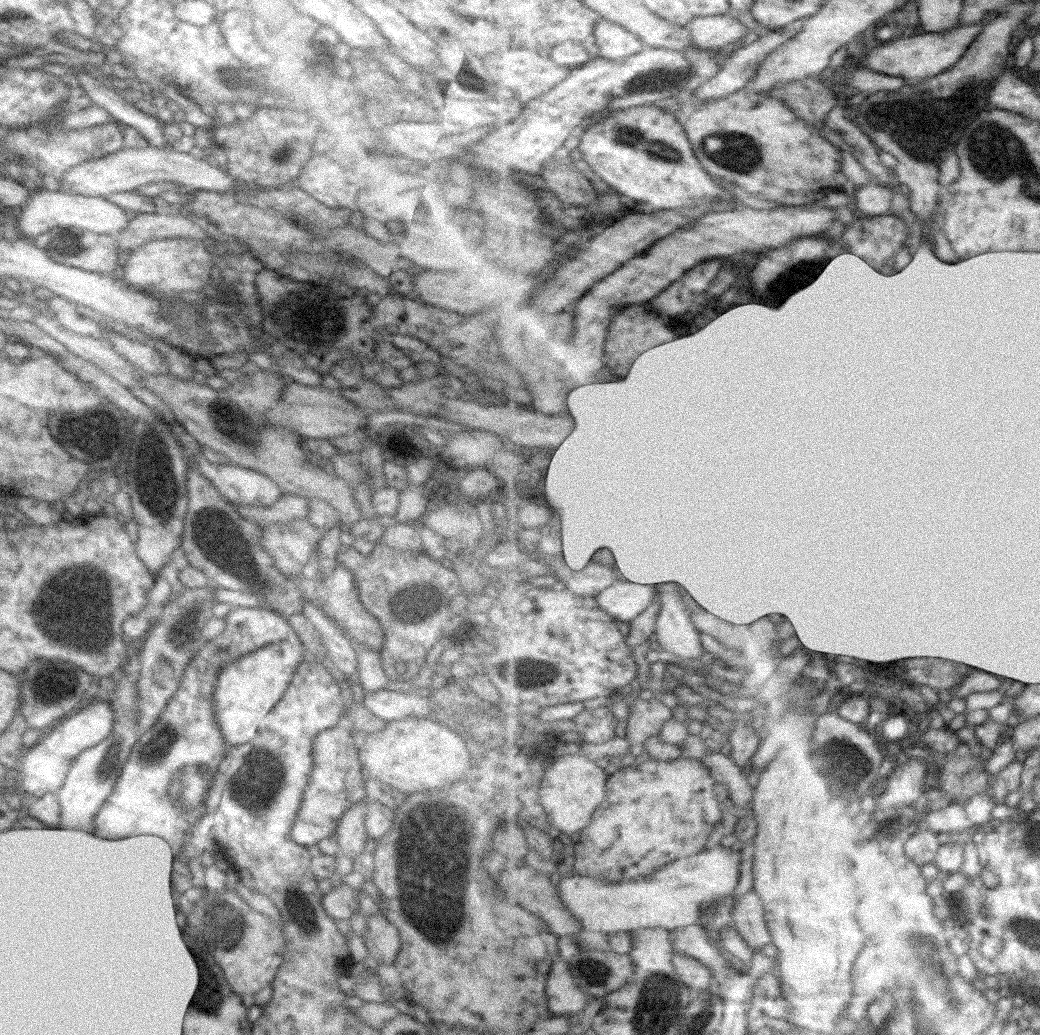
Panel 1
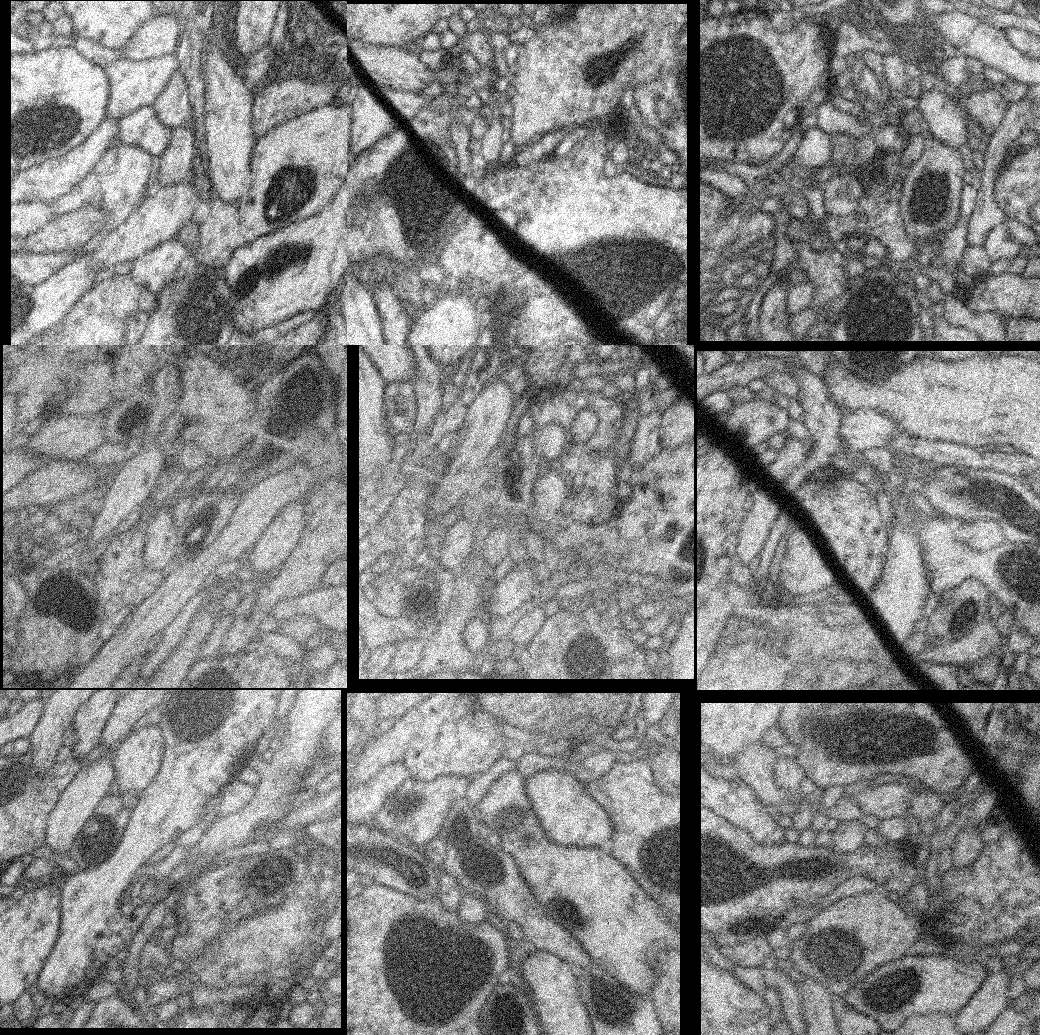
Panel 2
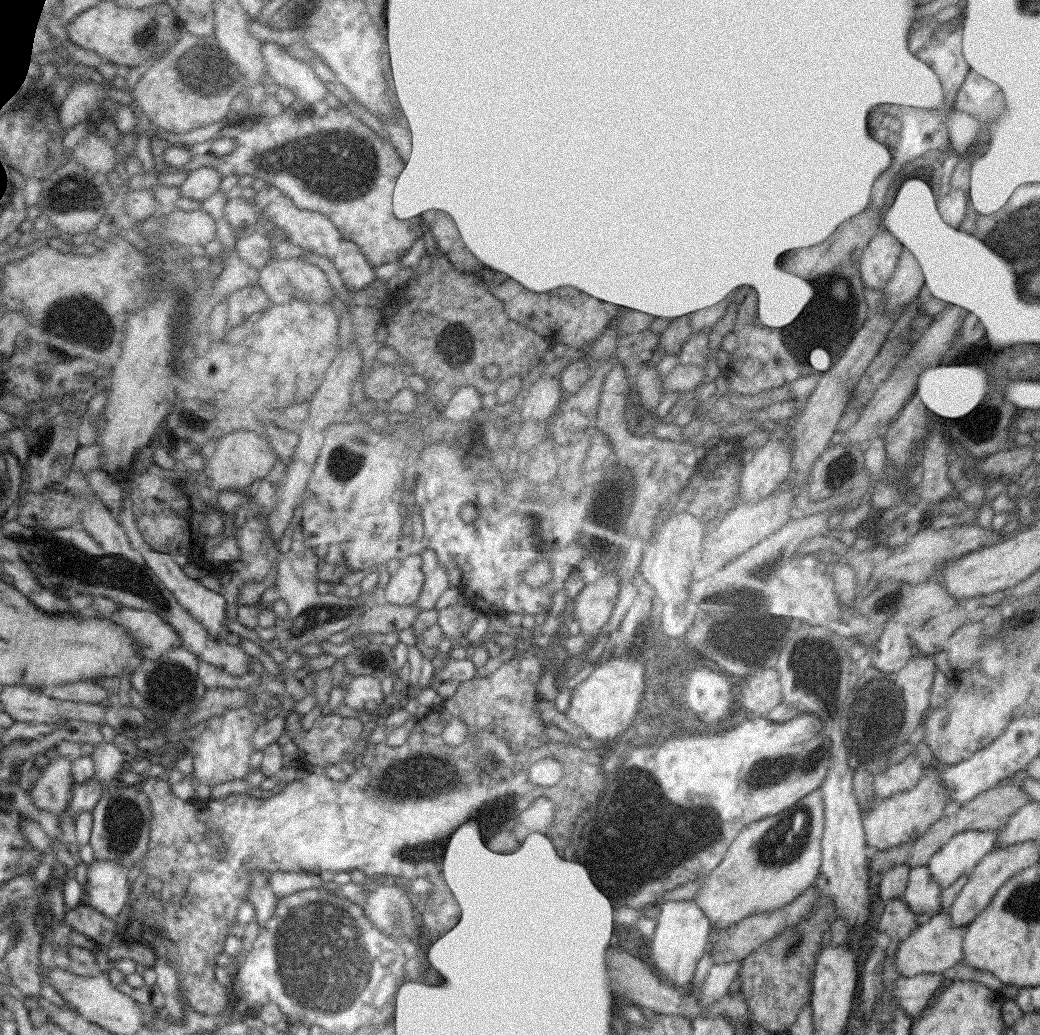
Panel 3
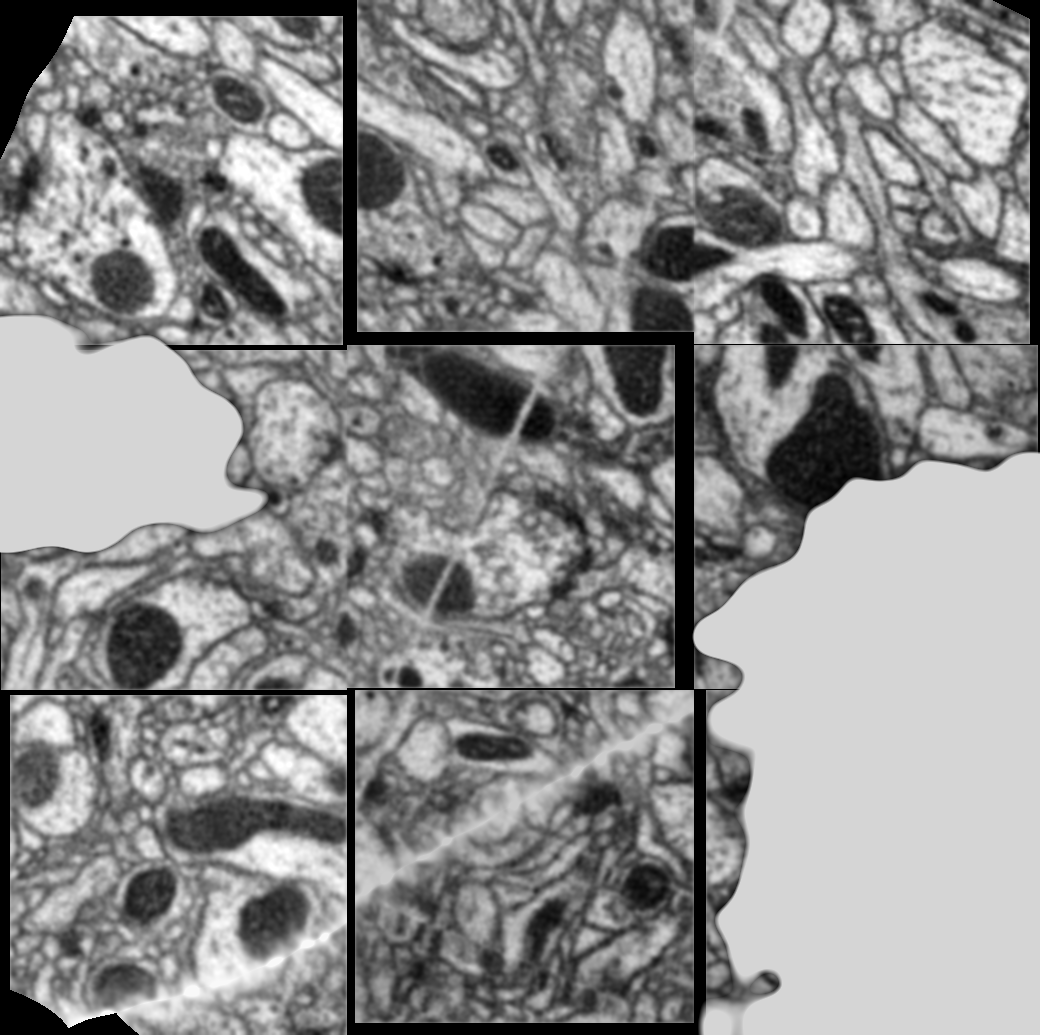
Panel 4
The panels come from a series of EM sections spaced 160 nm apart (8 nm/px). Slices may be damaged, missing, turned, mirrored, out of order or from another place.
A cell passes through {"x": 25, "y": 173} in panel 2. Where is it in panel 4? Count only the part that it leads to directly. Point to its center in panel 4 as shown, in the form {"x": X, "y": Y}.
{"x": 914, "y": 124}

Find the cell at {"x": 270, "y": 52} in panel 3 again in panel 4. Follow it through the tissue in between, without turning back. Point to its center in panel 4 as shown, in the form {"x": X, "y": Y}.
{"x": 62, "y": 654}

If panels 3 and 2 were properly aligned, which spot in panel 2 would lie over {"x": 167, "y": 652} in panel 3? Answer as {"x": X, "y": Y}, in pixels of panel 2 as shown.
{"x": 879, "y": 402}

